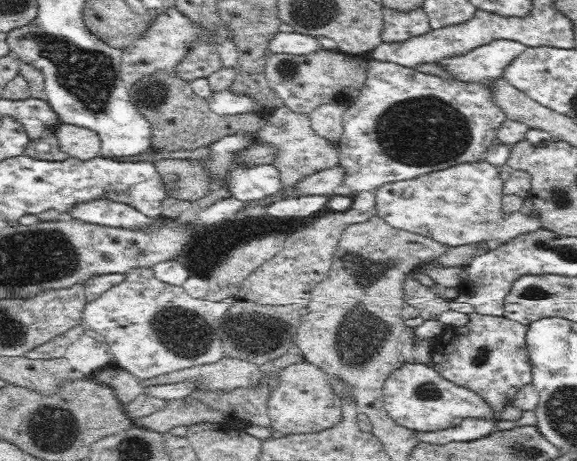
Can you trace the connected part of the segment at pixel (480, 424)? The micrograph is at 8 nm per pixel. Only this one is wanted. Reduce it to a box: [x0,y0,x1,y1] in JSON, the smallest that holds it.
[414,418,498,445]

